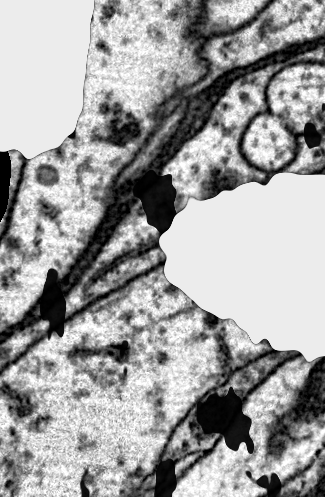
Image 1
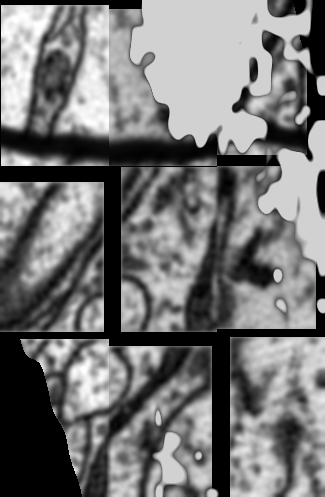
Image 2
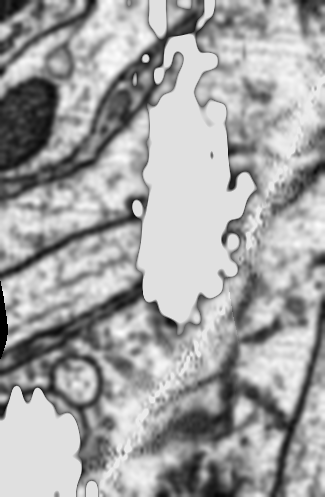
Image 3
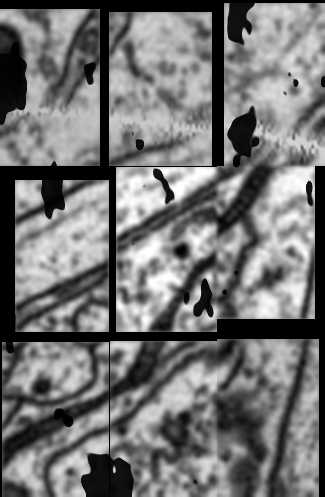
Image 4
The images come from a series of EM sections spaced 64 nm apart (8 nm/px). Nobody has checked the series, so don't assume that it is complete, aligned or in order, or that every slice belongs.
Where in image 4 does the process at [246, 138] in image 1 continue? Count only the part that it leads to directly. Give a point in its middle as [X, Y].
[96, 323]

